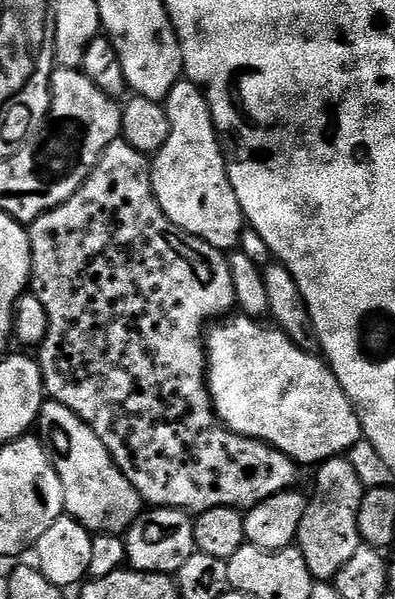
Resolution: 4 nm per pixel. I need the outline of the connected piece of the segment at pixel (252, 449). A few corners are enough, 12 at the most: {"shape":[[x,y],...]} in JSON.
{"shape":[[114,140],[29,226],[50,399],[144,505],[246,510],[301,468],[223,425],[224,253]]}

